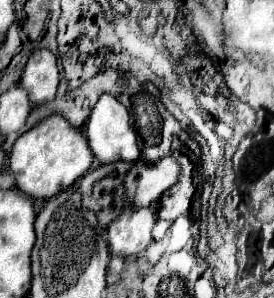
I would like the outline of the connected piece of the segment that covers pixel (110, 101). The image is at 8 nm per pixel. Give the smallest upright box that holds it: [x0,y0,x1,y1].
[87,94,141,164]

